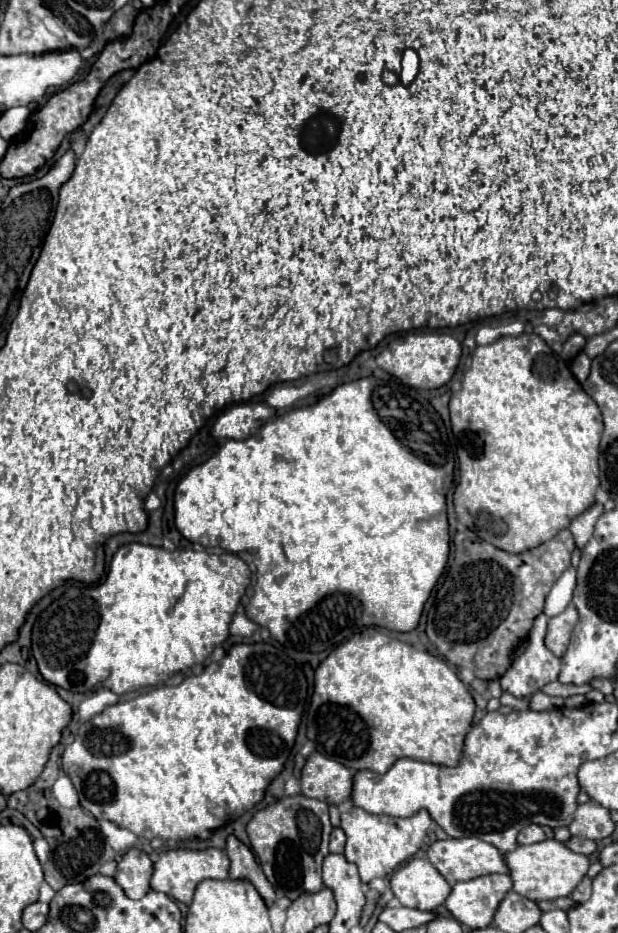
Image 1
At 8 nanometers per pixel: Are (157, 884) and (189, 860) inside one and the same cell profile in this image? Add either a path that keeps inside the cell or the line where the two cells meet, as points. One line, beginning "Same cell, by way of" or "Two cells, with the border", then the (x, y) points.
Same cell, by way of (164, 860)

